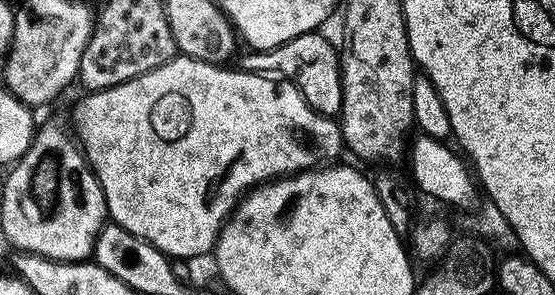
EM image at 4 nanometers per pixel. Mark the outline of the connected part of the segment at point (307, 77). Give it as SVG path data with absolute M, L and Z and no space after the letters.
M322 32L312 34L301 34L292 40L288 40L284 44L280 44L271 50L261 52L247 53L247 58L240 62L241 69L248 70L252 74L266 74L277 76L282 80L292 80L297 86L298 91L304 96L304 100L308 100L308 104L316 112L320 112L326 118L334 118L341 115L342 112L342 72L340 69L340 54L328 39L322 35Z

